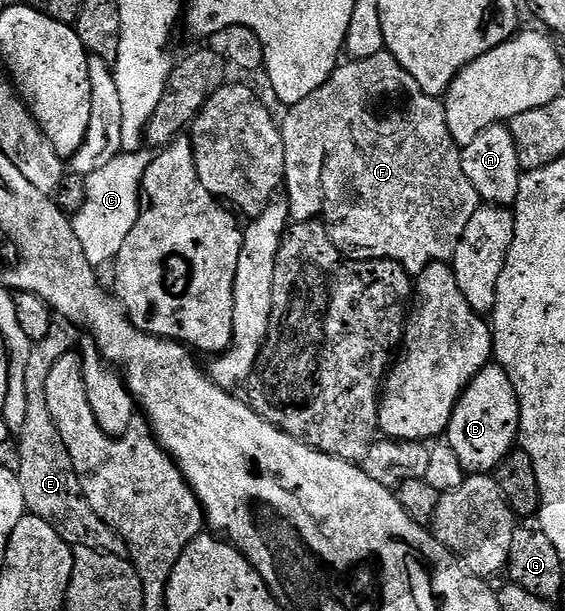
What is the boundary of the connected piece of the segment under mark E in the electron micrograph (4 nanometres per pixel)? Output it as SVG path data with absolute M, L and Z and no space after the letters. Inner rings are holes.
M55 328L44 336L44 340L34 343L32 356L28 356L28 373L25 385L28 387L28 417L24 419L22 433L17 435L18 466L16 473L20 480L20 488L24 488L24 500L29 513L48 520L60 532L60 536L71 547L87 546L93 550L103 550L112 556L127 557L126 542L117 530L113 530L107 522L100 520L82 494L82 485L78 473L74 471L72 456L68 456L68 448L64 448L64 440L52 420L52 412L48 412L48 396L46 385L48 375L52 372L52 364L60 360L60 356L71 353L70 338L61 328Z

